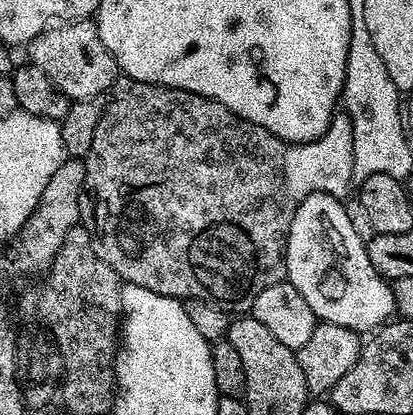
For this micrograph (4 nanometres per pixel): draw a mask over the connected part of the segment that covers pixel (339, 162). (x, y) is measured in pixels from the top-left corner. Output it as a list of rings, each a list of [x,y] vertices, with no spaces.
[[[335,114],[329,129],[316,140],[293,142],[286,148],[282,185],[287,200],[297,203],[312,193],[330,194],[344,199],[354,183],[354,156],[350,142],[348,119],[345,114]]]

